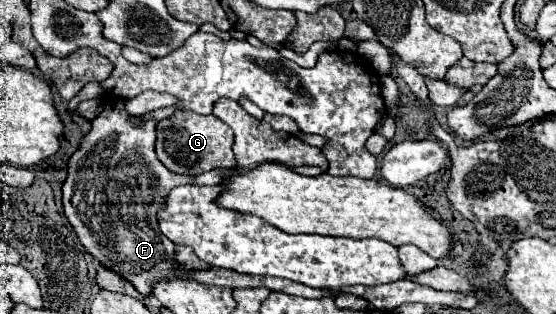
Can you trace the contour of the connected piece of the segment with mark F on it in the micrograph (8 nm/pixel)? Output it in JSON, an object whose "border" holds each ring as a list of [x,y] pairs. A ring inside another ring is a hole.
{"border":[[[108,100],[104,110],[92,120],[92,130],[84,136],[80,142],[80,148],[72,154],[68,160],[68,176],[62,186],[62,204],[64,204],[64,214],[72,228],[78,234],[78,240],[82,246],[98,258],[106,268],[124,274],[126,280],[134,284],[134,288],[142,296],[150,296],[154,284],[162,278],[174,278],[176,272],[186,274],[178,260],[174,258],[176,246],[172,240],[162,236],[156,220],[156,212],[164,206],[166,194],[180,184],[198,184],[198,186],[208,186],[208,184],[218,184],[220,174],[216,172],[206,172],[202,176],[178,176],[176,172],[170,172],[162,162],[156,158],[154,152],[154,142],[156,142],[156,122],[140,122],[136,124],[130,114],[124,112],[124,100]]]}

